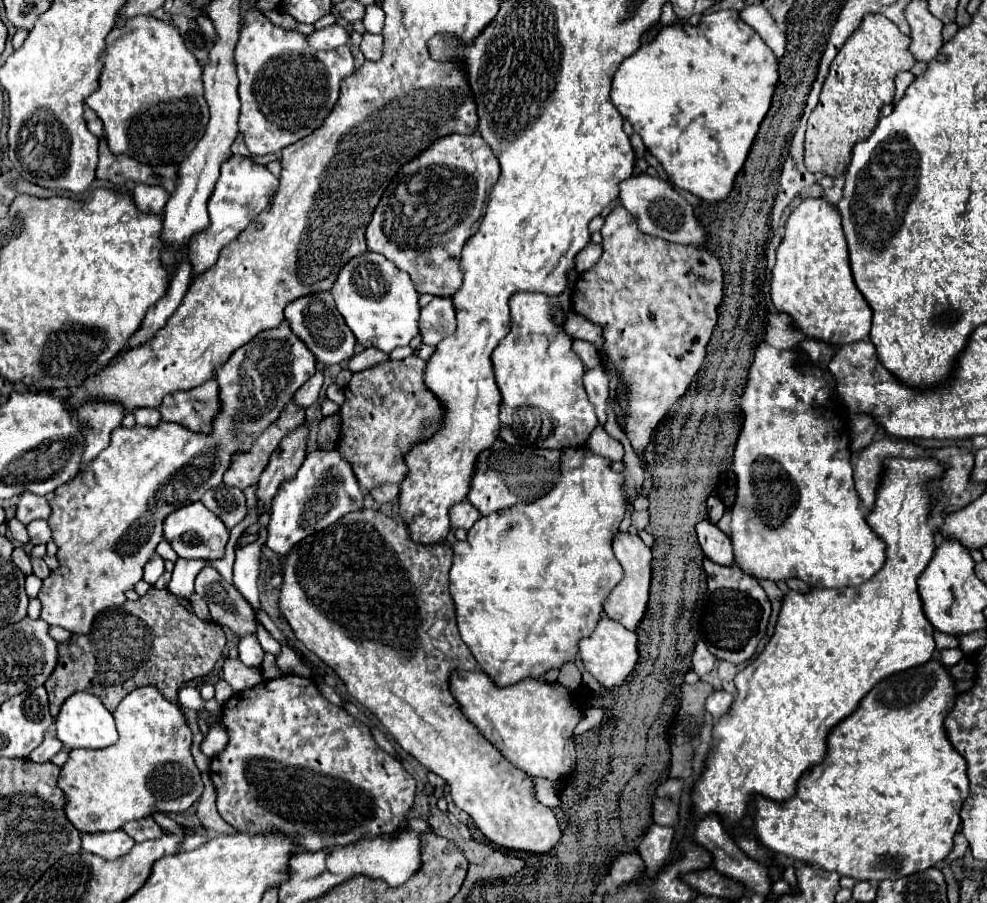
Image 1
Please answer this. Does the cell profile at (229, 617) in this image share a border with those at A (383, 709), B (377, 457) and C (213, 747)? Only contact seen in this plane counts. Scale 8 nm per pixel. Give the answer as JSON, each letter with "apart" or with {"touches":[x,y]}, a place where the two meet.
{"A":"apart","B":"apart","C":"apart"}

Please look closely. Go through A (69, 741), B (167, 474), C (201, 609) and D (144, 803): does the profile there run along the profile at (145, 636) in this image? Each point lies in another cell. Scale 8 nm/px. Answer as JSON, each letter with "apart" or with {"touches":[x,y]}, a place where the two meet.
{"A":{"touches":[86,691]},"B":{"touches":[96,616]},"C":{"touches":[196,614]},"D":{"touches":[146,686]}}

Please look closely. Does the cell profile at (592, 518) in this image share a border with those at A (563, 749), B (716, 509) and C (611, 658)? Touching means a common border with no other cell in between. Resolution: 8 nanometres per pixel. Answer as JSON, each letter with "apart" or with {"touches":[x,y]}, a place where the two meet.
{"A":{"touches":[505,685]},"B":"apart","C":{"touches":[587,636]}}

